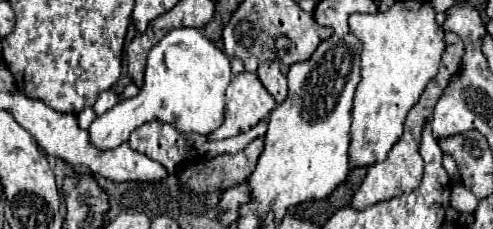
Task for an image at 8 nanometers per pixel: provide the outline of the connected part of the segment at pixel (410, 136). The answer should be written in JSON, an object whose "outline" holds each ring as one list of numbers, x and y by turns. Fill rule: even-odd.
{"outline":[[446,32,444,34,444,42,446,42,446,48,444,48,444,54,442,54,442,60,440,60,440,68,438,68,438,74,428,82,424,94,420,96,420,100,412,106,412,110,408,112,408,118,406,118,406,124,404,124,404,134,402,138,394,144,394,148,390,150,388,158,384,162,378,162,378,164,372,164,366,172,366,178,362,182,362,186,358,188,358,192,354,194,352,198,352,208,354,210,364,210,376,202,384,202,384,200,390,200,394,196,400,196,400,194,408,194,412,190,416,190,422,182,422,170,424,170,424,162,422,162,422,156,418,154,418,146,420,146,420,132,422,132,422,126,424,126,424,120,432,120,432,110,434,110,434,104,438,102,438,98,442,96,446,84,448,84,448,78,454,76,458,70,460,70,460,58,464,54,464,44,460,40,460,36,456,36,454,32]]}

